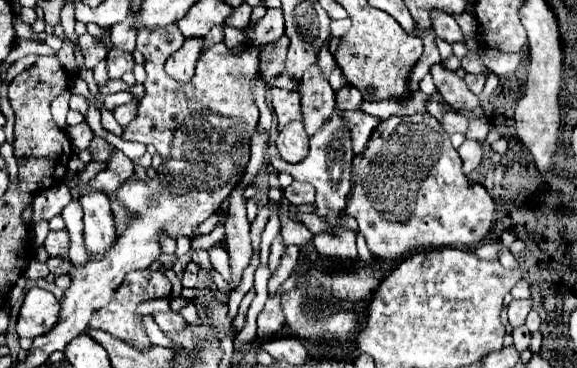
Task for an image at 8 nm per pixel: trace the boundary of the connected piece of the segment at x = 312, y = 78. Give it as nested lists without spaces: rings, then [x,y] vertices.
[[[318,61],[306,69],[302,77],[302,113],[304,113],[304,129],[308,135],[314,135],[332,115],[334,111],[334,89],[328,79],[322,75]]]

